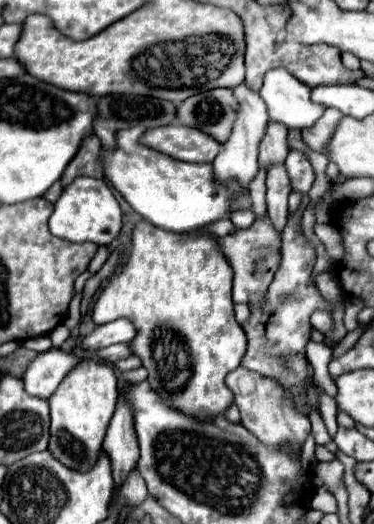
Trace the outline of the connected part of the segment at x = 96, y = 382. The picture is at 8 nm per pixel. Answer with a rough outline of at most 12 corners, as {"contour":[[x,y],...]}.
{"contour":[[86,359],[48,399],[48,449],[62,465],[96,463],[118,379]]}

